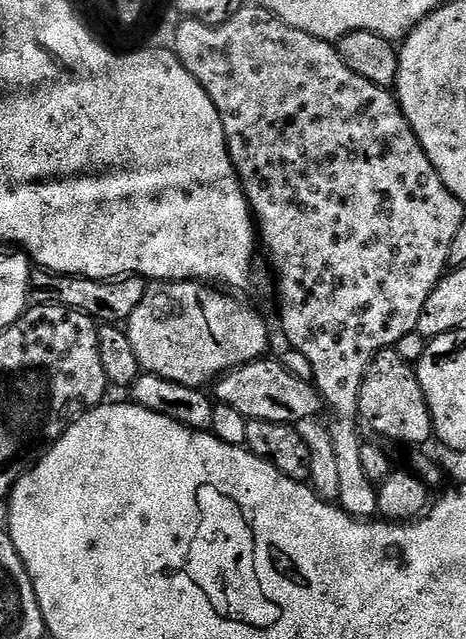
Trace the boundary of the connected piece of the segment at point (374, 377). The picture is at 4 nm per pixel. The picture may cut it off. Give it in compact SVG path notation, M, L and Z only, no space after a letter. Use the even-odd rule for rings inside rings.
M399 349L383 350L374 356L366 368L362 388L358 396L358 418L380 438L389 438L392 442L401 442L404 446L420 446L423 442L432 442L432 417L426 404L426 392L418 384L415 365L400 355Z

